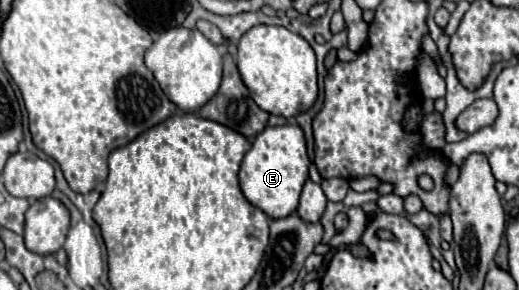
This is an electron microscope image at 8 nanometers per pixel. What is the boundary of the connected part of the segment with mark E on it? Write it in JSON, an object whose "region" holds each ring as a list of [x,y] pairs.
{"region":[[[289,123],[289,125],[283,125],[283,127],[265,127],[253,139],[251,149],[243,157],[241,171],[239,171],[239,185],[241,185],[241,191],[243,191],[245,199],[251,205],[261,209],[271,219],[281,219],[281,217],[287,217],[287,215],[295,213],[295,209],[299,205],[301,187],[307,181],[307,177],[309,177],[307,171],[309,171],[309,157],[307,157],[307,147],[305,147],[305,139],[303,139],[301,127],[295,125],[295,123]]]}

